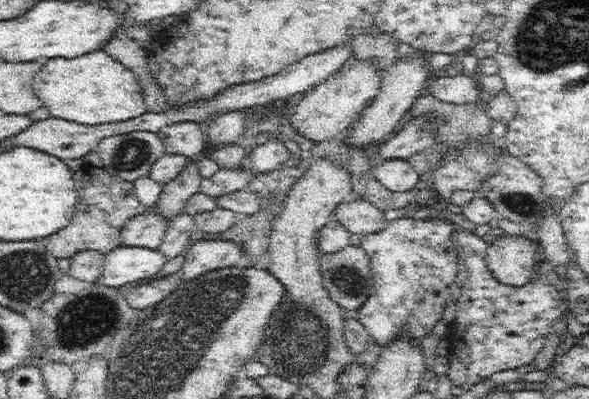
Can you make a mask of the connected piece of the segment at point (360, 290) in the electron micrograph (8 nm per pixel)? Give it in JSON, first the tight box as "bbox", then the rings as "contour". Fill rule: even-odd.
{"bbox":[320,244,373,311],"contour":[[[349,244],[333,253],[320,254],[320,266],[323,283],[331,299],[349,311],[358,310],[367,298],[373,293],[370,259],[361,245]]]}

